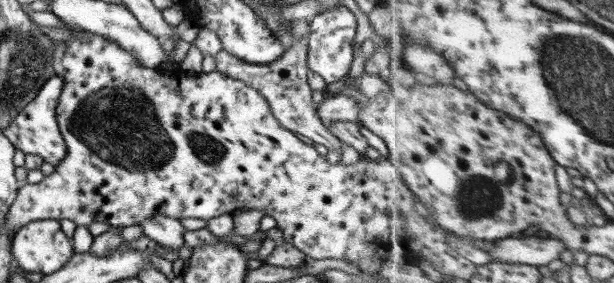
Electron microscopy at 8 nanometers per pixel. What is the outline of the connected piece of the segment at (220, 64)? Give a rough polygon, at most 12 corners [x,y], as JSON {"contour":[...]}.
{"contour":[[308,34],[277,60],[249,64],[225,50],[217,71],[269,103],[283,128],[342,153],[308,83]]}

